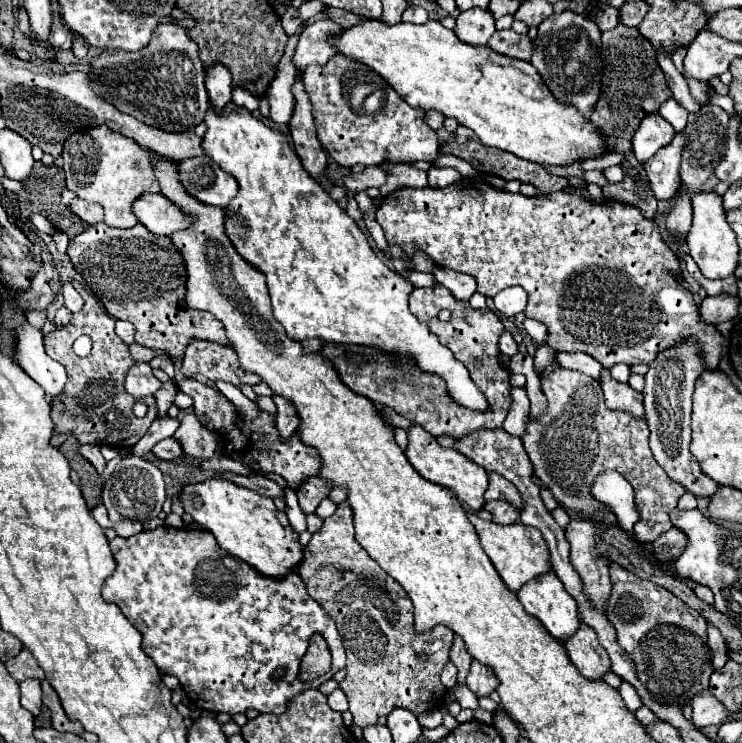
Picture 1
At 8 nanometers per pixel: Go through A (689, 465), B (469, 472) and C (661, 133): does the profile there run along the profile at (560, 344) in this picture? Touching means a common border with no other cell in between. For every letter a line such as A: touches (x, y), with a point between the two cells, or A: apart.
A: touches (678, 342)
B: apart
C: apart

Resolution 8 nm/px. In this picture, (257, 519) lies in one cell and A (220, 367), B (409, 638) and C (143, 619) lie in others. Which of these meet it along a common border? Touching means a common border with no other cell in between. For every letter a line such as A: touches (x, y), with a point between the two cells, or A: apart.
A: apart
B: touches (301, 561)
C: touches (243, 560)

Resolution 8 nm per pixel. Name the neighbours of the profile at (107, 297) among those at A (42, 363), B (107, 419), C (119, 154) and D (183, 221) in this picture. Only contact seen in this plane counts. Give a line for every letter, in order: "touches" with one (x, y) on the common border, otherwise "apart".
A: apart
B: touches (100, 303)
C: touches (119, 227)
D: touches (150, 230)

